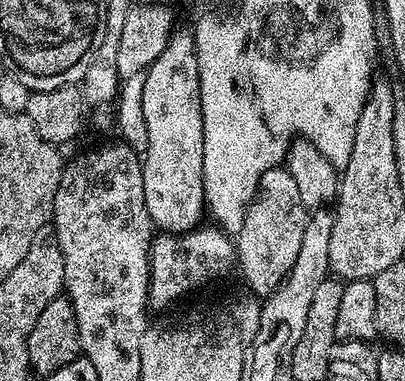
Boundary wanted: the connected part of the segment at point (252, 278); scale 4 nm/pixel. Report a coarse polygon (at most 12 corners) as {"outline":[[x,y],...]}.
{"outline":[[287,167],[261,174],[234,238],[267,298],[298,258],[310,210]]}

